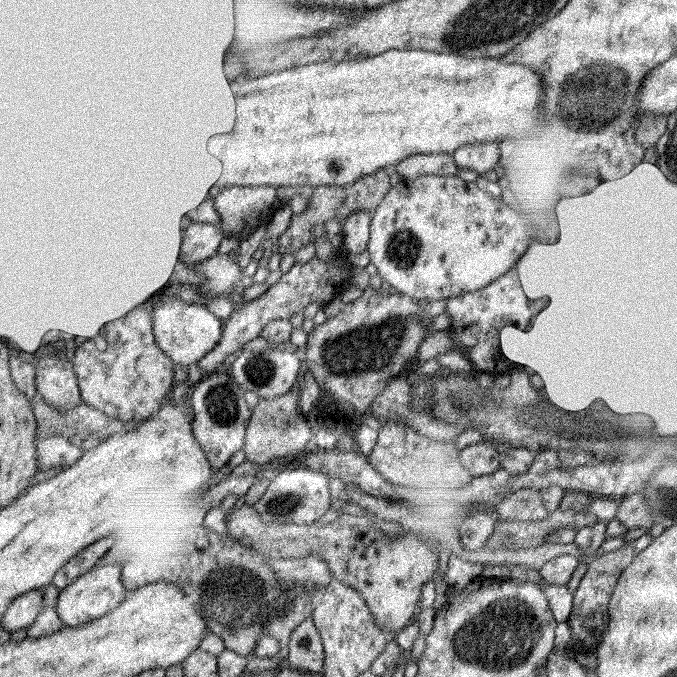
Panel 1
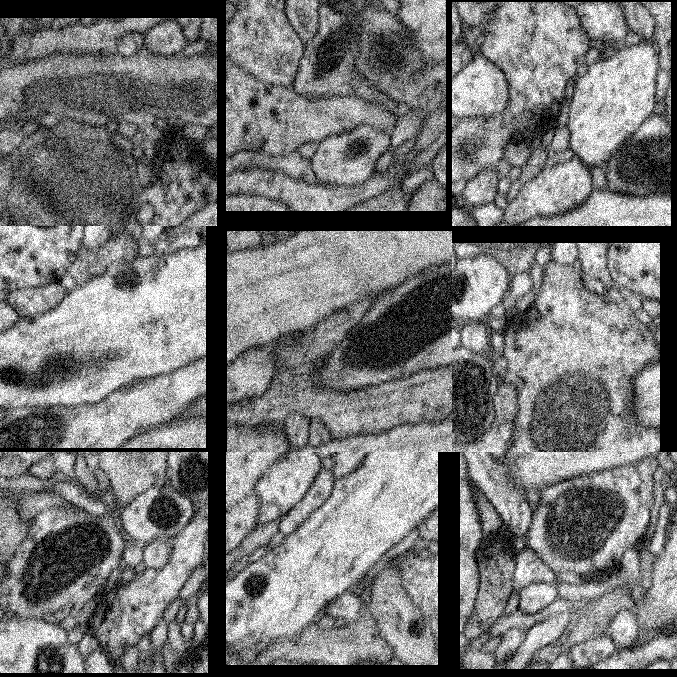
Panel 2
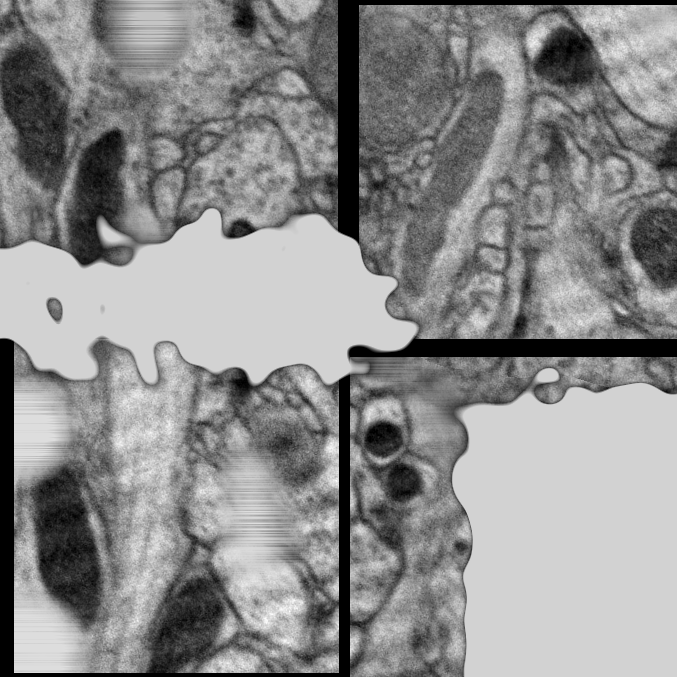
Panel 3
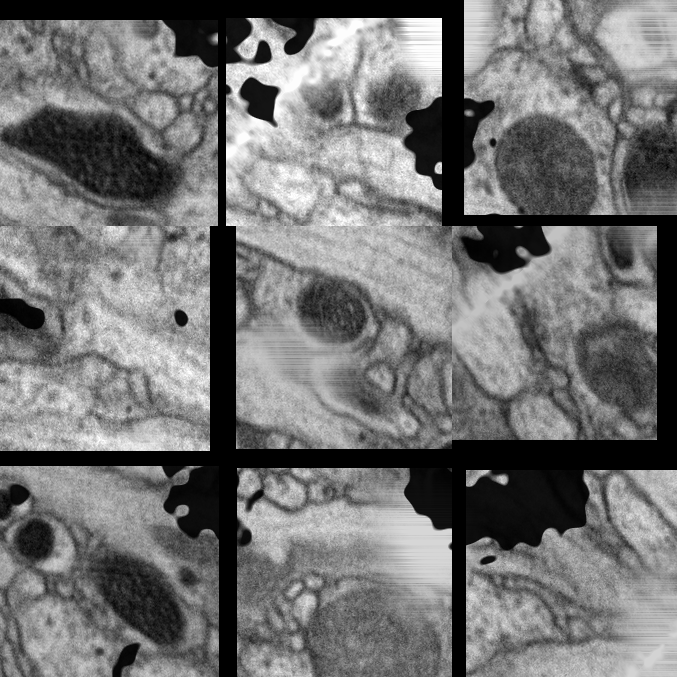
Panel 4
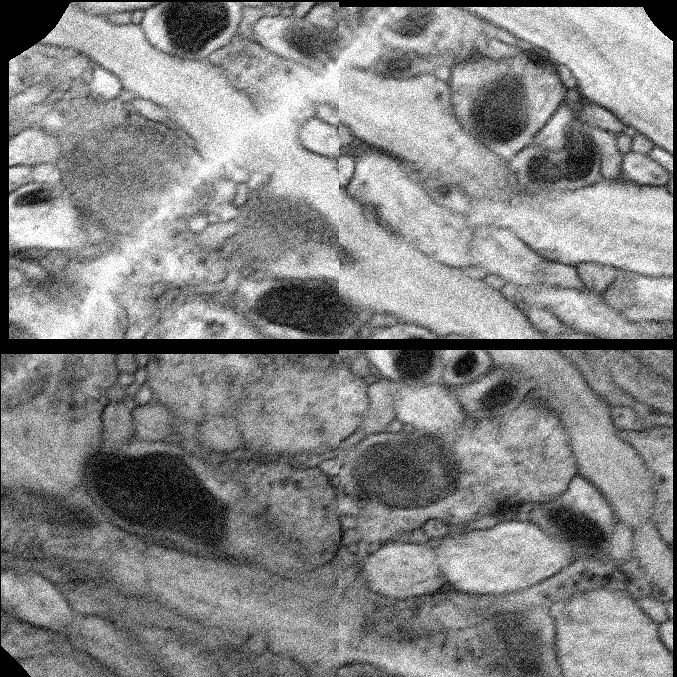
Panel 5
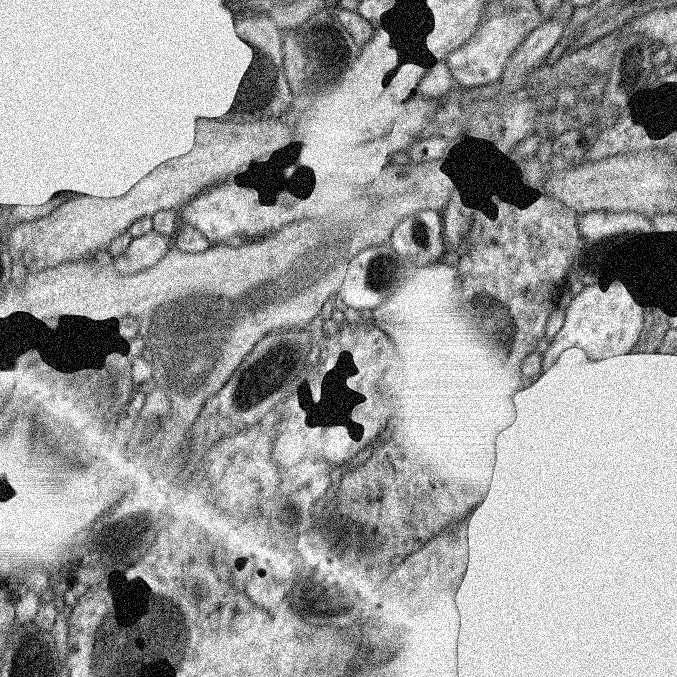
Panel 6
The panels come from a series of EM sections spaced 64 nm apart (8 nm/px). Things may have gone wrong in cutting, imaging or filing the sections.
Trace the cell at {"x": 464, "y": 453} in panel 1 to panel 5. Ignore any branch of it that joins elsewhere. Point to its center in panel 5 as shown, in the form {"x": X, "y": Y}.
{"x": 325, "y": 140}

